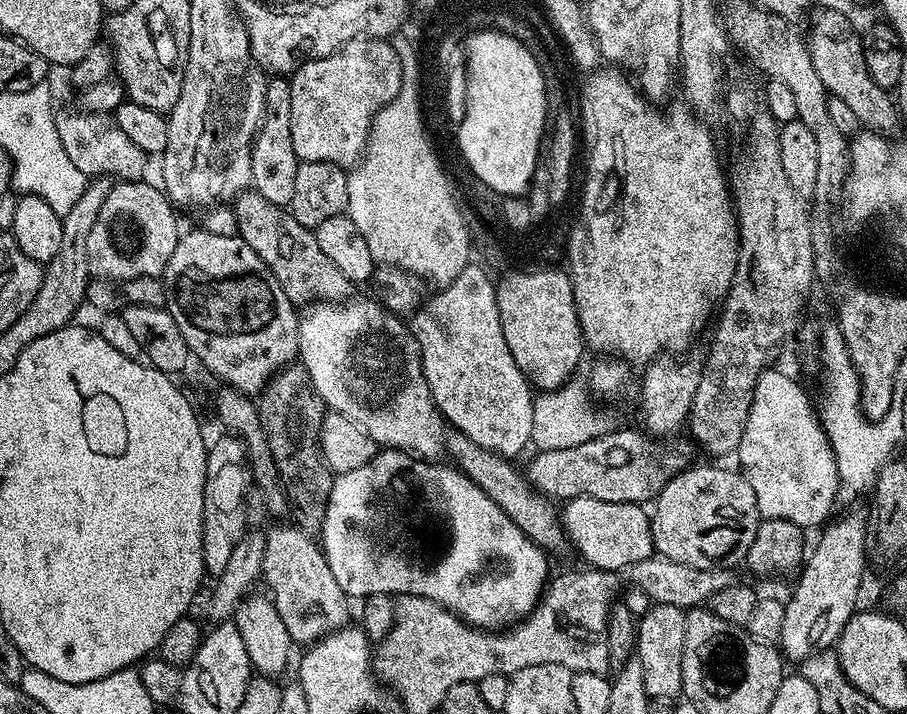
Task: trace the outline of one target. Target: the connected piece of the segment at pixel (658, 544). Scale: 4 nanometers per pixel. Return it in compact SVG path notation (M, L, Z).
M697 466L689 467L687 470L680 473L679 476L673 476L660 495L654 501L654 507L651 509L650 519L652 522L652 547L659 555L665 556L668 560L674 562L682 562L686 566L694 566L695 568L714 568L717 570L732 570L735 569L735 564L739 565L746 558L746 554L750 550L750 546L754 543L754 534L758 534L758 526L762 519L758 510L758 498L754 498L754 490L750 486L750 482L744 477L743 471L735 470L731 472L728 468L696 468Z

